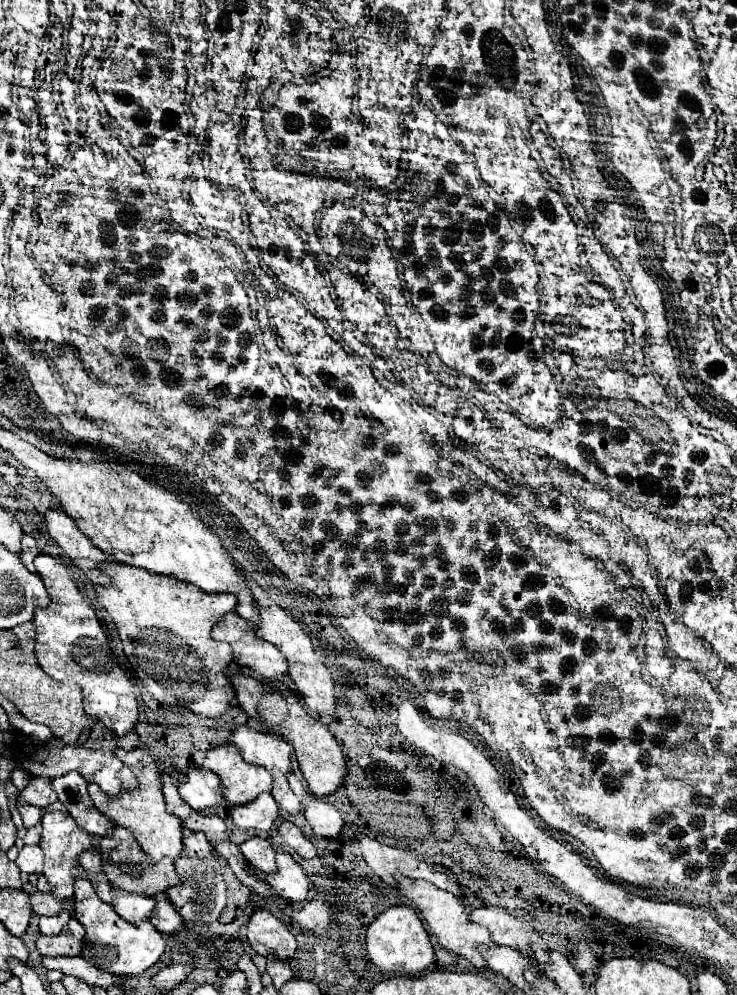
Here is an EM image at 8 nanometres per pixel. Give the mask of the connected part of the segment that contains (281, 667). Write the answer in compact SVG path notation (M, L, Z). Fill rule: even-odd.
M235 612L223 616L215 624L211 636L215 640L229 642L235 652L235 662L239 666L253 668L253 672L257 672L265 680L287 676L287 660L283 660L279 648L269 644L267 640L261 640L255 628Z

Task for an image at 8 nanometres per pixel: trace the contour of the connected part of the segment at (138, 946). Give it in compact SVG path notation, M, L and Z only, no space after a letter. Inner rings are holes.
M77 878L75 880L75 918L85 928L85 942L83 942L83 958L89 960L99 970L117 974L117 976L139 976L155 962L159 962L161 954L165 952L165 938L159 934L151 922L129 924L123 920L109 904L105 904L93 890L89 880Z

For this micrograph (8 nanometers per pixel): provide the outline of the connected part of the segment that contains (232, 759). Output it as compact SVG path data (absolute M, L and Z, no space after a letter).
M233 744L209 750L203 760L203 768L221 778L223 794L235 806L247 804L263 792L271 792L271 772L267 772L267 768L247 764L239 756L239 748Z

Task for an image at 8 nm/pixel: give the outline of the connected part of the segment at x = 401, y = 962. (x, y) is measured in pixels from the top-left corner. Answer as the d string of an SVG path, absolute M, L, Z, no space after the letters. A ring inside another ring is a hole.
M393 906L375 918L367 928L367 952L379 970L395 972L399 976L417 976L433 964L435 956L429 934L411 906Z

